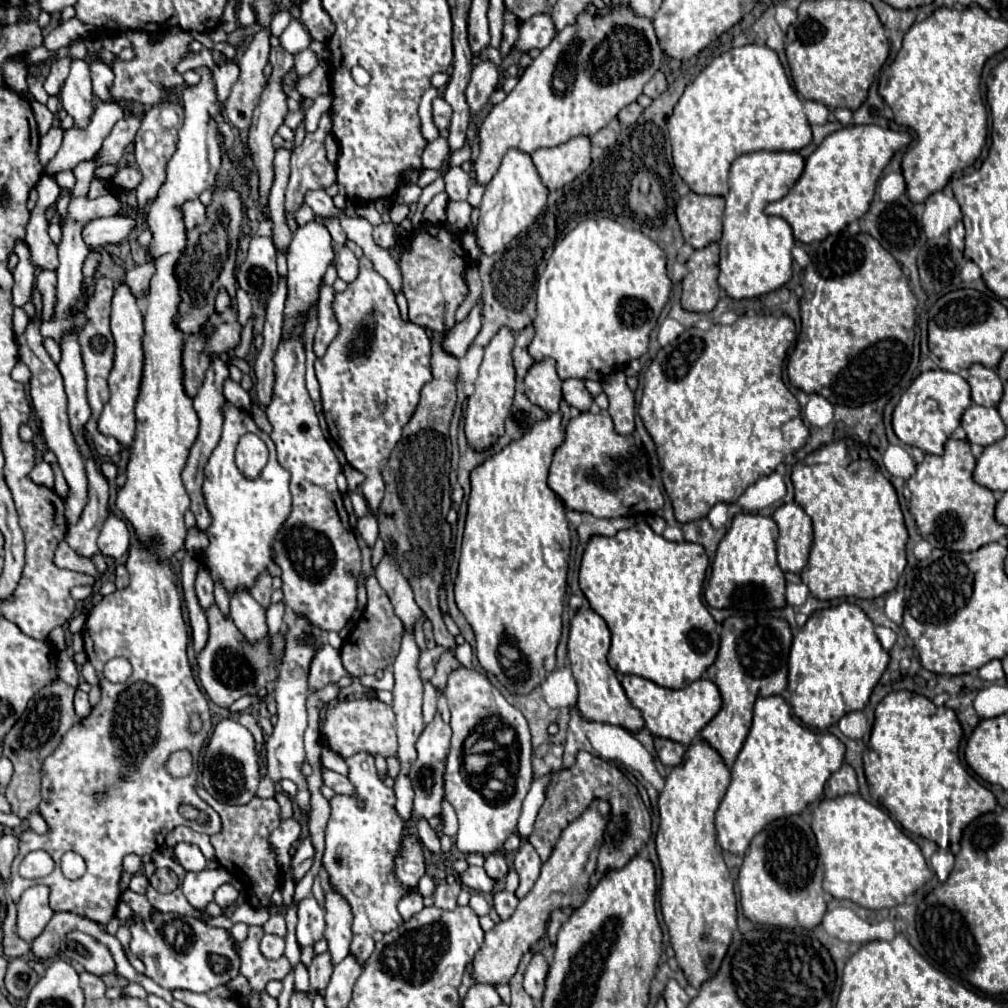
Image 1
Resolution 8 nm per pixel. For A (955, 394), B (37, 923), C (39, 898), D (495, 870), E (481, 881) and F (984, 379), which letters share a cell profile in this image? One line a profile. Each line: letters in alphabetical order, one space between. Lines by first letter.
A
B C
D
E
F

